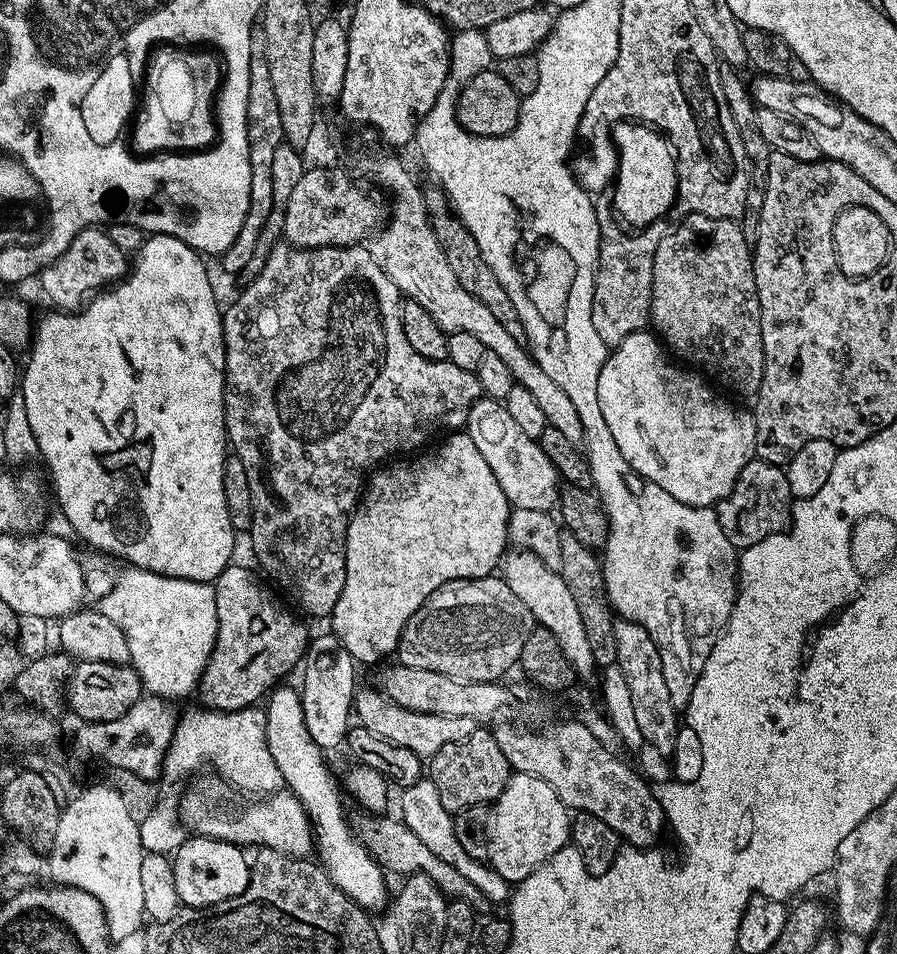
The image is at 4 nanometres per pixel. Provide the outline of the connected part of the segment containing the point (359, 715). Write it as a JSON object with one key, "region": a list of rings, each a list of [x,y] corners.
{"region":[[[372,686],[372,688],[357,687],[354,716],[359,727],[370,730],[370,734],[378,734],[378,738],[386,738],[386,742],[394,742],[394,746],[406,746],[406,750],[414,750],[414,754],[418,754],[422,758],[430,758],[434,754],[438,754],[438,750],[442,750],[442,746],[462,742],[466,738],[470,738],[470,734],[478,731],[474,718],[454,718],[442,714],[415,712],[409,708],[398,706],[398,702],[386,698],[376,686]]]}

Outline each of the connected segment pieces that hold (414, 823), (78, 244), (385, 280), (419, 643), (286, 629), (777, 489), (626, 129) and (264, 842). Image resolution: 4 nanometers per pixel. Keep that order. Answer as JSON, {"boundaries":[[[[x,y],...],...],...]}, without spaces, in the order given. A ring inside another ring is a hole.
{"boundaries":[[[[421,778],[399,794],[401,796],[398,816],[404,821],[407,828],[414,830],[418,839],[438,858],[442,858],[444,862],[454,866],[454,870],[458,870],[458,874],[462,874],[462,878],[466,878],[472,886],[477,888],[489,905],[491,903],[503,905],[510,896],[508,880],[502,878],[502,874],[494,871],[491,864],[470,858],[470,854],[466,854],[466,850],[462,850],[462,842],[458,842],[458,838],[454,834],[453,813],[448,812],[446,806],[442,806],[442,798],[438,798],[438,786],[434,786],[431,778]]],[[[93,226],[83,228],[74,242],[66,246],[64,253],[38,273],[38,281],[40,280],[40,288],[52,306],[60,310],[76,310],[105,286],[123,280],[129,271],[129,257],[110,240],[103,227]]],[[[287,242],[277,243],[274,250],[270,250],[270,258],[266,258],[266,266],[262,266],[262,274],[258,274],[258,278],[254,278],[254,282],[250,282],[243,289],[244,293],[233,302],[229,308],[225,307],[222,312],[224,322],[224,374],[226,377],[227,387],[230,389],[224,394],[224,430],[228,433],[228,442],[231,451],[242,462],[243,468],[246,470],[246,479],[250,482],[250,498],[254,506],[254,518],[252,519],[252,530],[250,539],[252,539],[252,552],[256,555],[256,560],[260,563],[259,571],[263,573],[273,585],[277,584],[282,591],[288,592],[288,596],[305,612],[303,615],[308,616],[324,616],[331,617],[334,606],[338,606],[338,598],[342,594],[342,586],[346,586],[346,534],[348,533],[348,520],[352,517],[352,513],[356,510],[356,505],[362,496],[362,481],[365,479],[366,473],[373,466],[379,465],[381,462],[387,461],[389,458],[399,457],[401,454],[412,454],[419,444],[424,444],[439,428],[448,428],[444,430],[460,430],[468,423],[468,415],[470,414],[470,406],[474,406],[474,402],[481,399],[482,393],[480,383],[475,372],[464,372],[458,366],[454,366],[447,360],[427,360],[422,358],[422,354],[418,354],[414,350],[414,346],[410,346],[410,342],[406,342],[406,334],[402,330],[402,314],[400,313],[400,305],[402,303],[402,294],[398,290],[398,286],[394,286],[392,279],[382,270],[382,266],[378,266],[378,262],[374,262],[371,251],[364,246],[349,246],[346,248],[298,248]]],[[[499,575],[483,576],[477,580],[453,580],[451,584],[444,584],[434,594],[430,594],[430,598],[426,598],[426,602],[422,606],[418,606],[418,610],[414,610],[414,614],[406,622],[406,626],[400,635],[400,644],[395,650],[399,663],[406,666],[414,666],[418,670],[435,670],[437,674],[446,674],[455,680],[466,680],[474,684],[486,684],[489,682],[499,681],[513,667],[517,667],[520,655],[522,654],[522,646],[526,646],[528,635],[532,633],[534,621],[530,610],[526,610],[526,605],[522,603],[522,598],[514,595],[514,590],[510,590],[510,586],[506,586],[506,582]]],[[[239,562],[229,564],[226,570],[215,580],[216,589],[216,613],[218,614],[218,631],[216,632],[216,644],[212,647],[212,653],[208,664],[204,667],[204,673],[200,676],[198,685],[198,697],[208,708],[217,708],[217,713],[232,714],[228,712],[240,712],[251,704],[256,704],[265,699],[273,688],[281,683],[280,680],[292,667],[303,661],[308,649],[310,633],[303,624],[303,619],[295,620],[274,597],[268,593],[269,585],[260,584],[261,577],[255,571],[243,568]]],[[[753,458],[749,464],[742,466],[742,474],[734,482],[734,490],[726,498],[722,498],[719,504],[715,505],[718,526],[722,526],[722,534],[732,543],[733,549],[743,550],[754,546],[754,542],[762,542],[763,538],[770,534],[780,533],[791,524],[792,505],[794,497],[789,486],[787,471],[777,464],[766,463],[766,461]]],[[[631,119],[619,121],[618,142],[629,162],[621,171],[620,192],[617,192],[617,208],[629,220],[662,221],[664,215],[673,211],[676,202],[676,153],[669,141],[655,127]]],[[[196,778],[185,787],[182,792],[182,799],[178,804],[178,819],[185,829],[192,836],[205,836],[211,840],[221,840],[231,844],[249,846],[257,844],[260,848],[268,848],[269,853],[281,852],[283,856],[299,856],[308,858],[314,852],[314,833],[312,823],[308,820],[306,810],[302,802],[293,792],[281,790],[265,795],[263,798],[252,798],[249,804],[243,804],[239,800],[237,789],[233,788],[227,780],[211,778],[212,780],[200,780]]]]}

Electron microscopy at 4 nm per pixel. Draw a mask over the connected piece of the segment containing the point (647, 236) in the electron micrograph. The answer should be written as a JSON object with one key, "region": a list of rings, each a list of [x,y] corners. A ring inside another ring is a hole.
{"region":[[[653,227],[645,230],[641,237],[613,237],[611,231],[605,233],[603,251],[596,267],[594,282],[594,302],[592,317],[594,330],[598,330],[598,338],[609,346],[621,344],[627,336],[635,332],[643,332],[649,327],[652,315],[652,279],[654,278],[654,254],[658,241],[653,235]]]}

